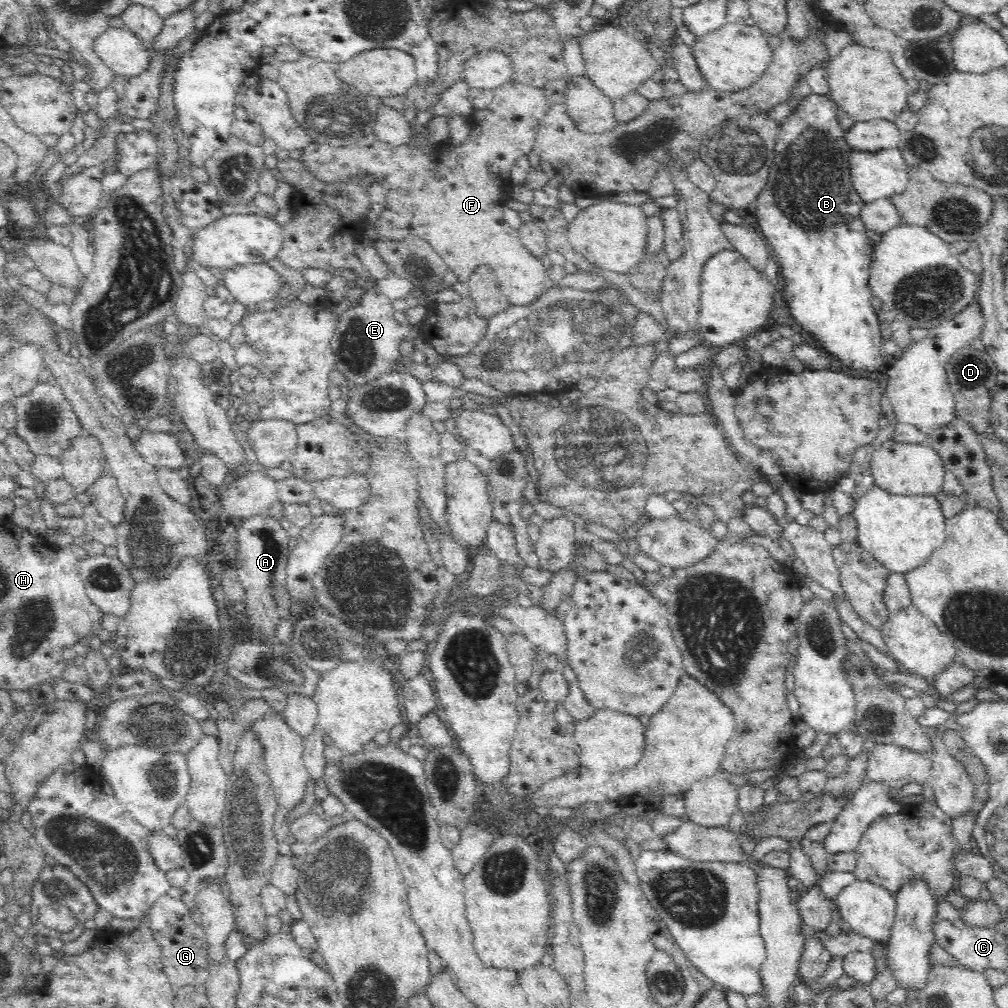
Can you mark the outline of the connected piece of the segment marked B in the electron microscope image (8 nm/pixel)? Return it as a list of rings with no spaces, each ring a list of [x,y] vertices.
[[[812,92],[782,121],[774,156],[768,161],[768,183],[757,197],[754,215],[784,278],[784,300],[788,302],[796,324],[814,336],[840,366],[856,372],[876,372],[885,362],[881,351],[884,339],[877,312],[871,304],[869,287],[874,244],[866,236],[867,228],[861,219],[865,202],[851,180],[849,157],[852,149],[846,143],[846,132],[836,120],[836,108],[838,106],[828,95]]]

